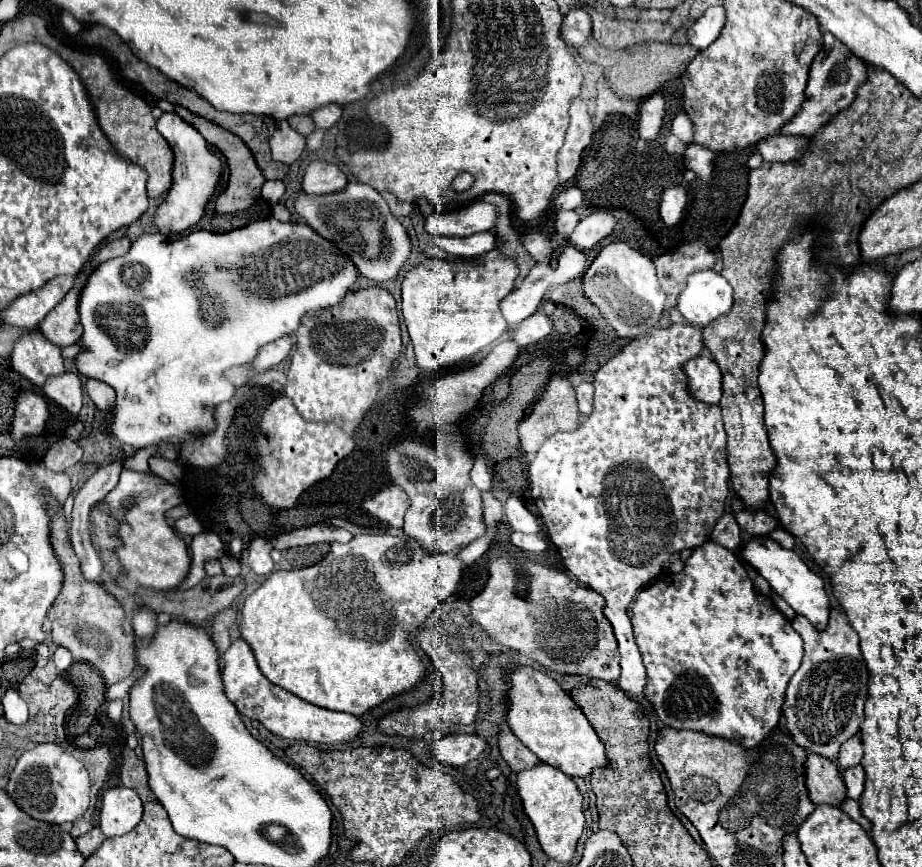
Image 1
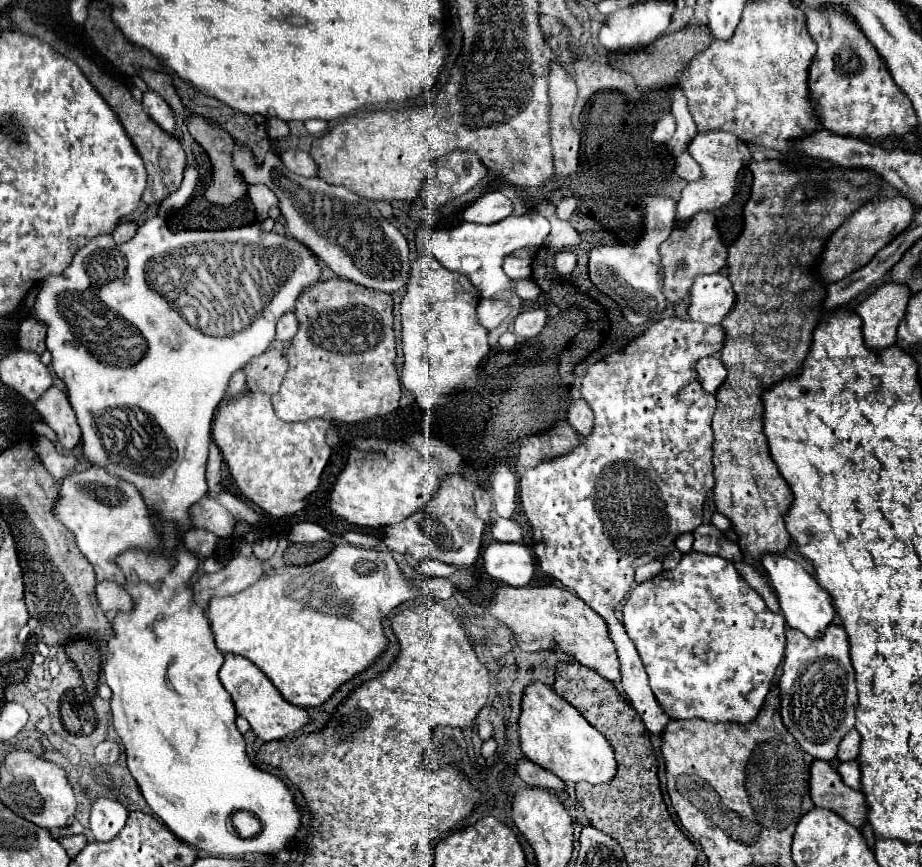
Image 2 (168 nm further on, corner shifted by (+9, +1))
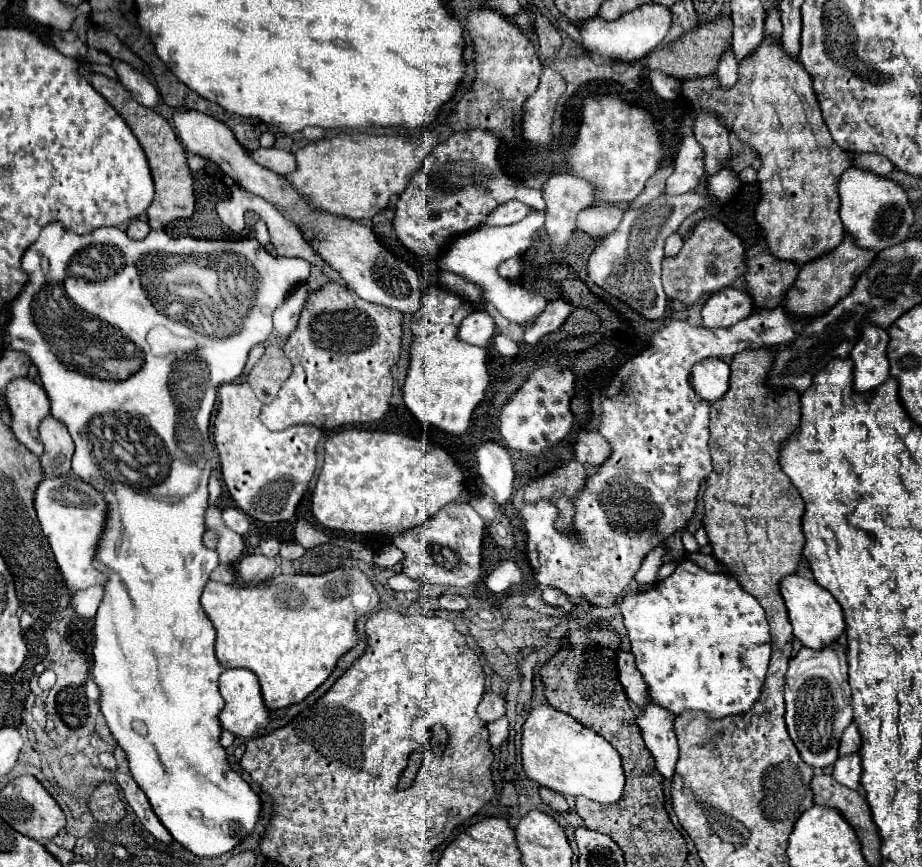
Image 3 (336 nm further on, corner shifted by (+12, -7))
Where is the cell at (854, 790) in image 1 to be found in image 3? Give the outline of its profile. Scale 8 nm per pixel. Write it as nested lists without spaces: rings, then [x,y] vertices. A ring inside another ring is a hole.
[[[852,754],[852,756],[844,756],[844,758],[836,760],[832,776],[836,778],[836,782],[840,782],[852,790],[858,790],[860,788],[860,774],[862,774],[860,756]]]

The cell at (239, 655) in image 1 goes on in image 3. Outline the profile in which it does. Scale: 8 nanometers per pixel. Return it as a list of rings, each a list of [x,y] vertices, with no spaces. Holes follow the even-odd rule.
[[[228,668],[220,676],[220,692],[222,692],[222,698],[226,700],[226,706],[220,712],[220,722],[226,730],[230,730],[238,738],[246,738],[246,740],[256,738],[256,734],[268,732],[270,710],[264,706],[264,698],[262,698],[256,674],[252,674],[246,668]]]

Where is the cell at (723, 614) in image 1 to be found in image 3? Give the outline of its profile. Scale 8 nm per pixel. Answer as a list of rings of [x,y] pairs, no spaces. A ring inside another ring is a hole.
[[[684,560],[678,564],[676,572],[672,576],[668,576],[666,580],[656,582],[654,586],[650,586],[648,590],[642,590],[640,594],[632,594],[626,596],[620,604],[622,616],[624,616],[624,626],[628,630],[628,640],[632,646],[632,654],[636,656],[636,666],[642,672],[642,678],[648,686],[650,698],[652,702],[656,702],[658,706],[666,708],[668,712],[672,712],[674,716],[678,716],[684,710],[694,710],[694,712],[706,712],[710,720],[720,720],[724,716],[734,716],[740,712],[748,712],[752,708],[752,704],[758,700],[762,686],[764,686],[764,678],[766,678],[766,670],[768,670],[768,662],[770,662],[770,634],[768,634],[768,622],[764,616],[764,608],[758,604],[758,600],[748,594],[736,578],[728,576],[728,574],[712,574],[696,564],[692,564],[690,560]]]

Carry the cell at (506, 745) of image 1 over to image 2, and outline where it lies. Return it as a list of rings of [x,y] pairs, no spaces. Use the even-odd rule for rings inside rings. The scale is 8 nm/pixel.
[[[523,758],[517,764],[517,774],[529,784],[529,786],[539,786],[545,790],[555,790],[555,792],[563,792],[565,790],[565,782],[561,782],[557,776],[553,776],[551,772],[539,768],[537,764],[533,764],[531,760]]]

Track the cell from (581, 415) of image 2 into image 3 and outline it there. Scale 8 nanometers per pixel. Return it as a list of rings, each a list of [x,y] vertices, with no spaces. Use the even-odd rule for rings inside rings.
[[[580,432],[574,442],[574,456],[582,464],[592,464],[598,466],[608,458],[608,442],[598,434],[598,432]]]

